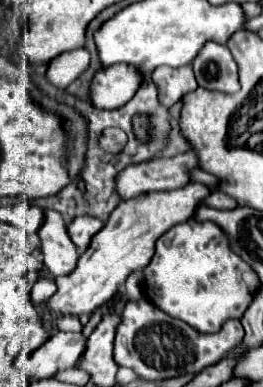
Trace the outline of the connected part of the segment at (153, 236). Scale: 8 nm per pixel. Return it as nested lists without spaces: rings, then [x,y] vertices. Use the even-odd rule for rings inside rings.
[[[189,182],[187,186],[171,192],[147,192],[137,198],[119,202],[115,212],[111,212],[107,224],[91,238],[85,252],[79,254],[77,266],[67,276],[57,276],[57,292],[43,304],[41,318],[43,328],[55,332],[55,322],[59,316],[91,316],[101,308],[125,282],[129,272],[145,268],[153,256],[155,240],[165,234],[171,226],[185,222],[193,216],[199,200],[209,196],[211,190],[205,184]]]

